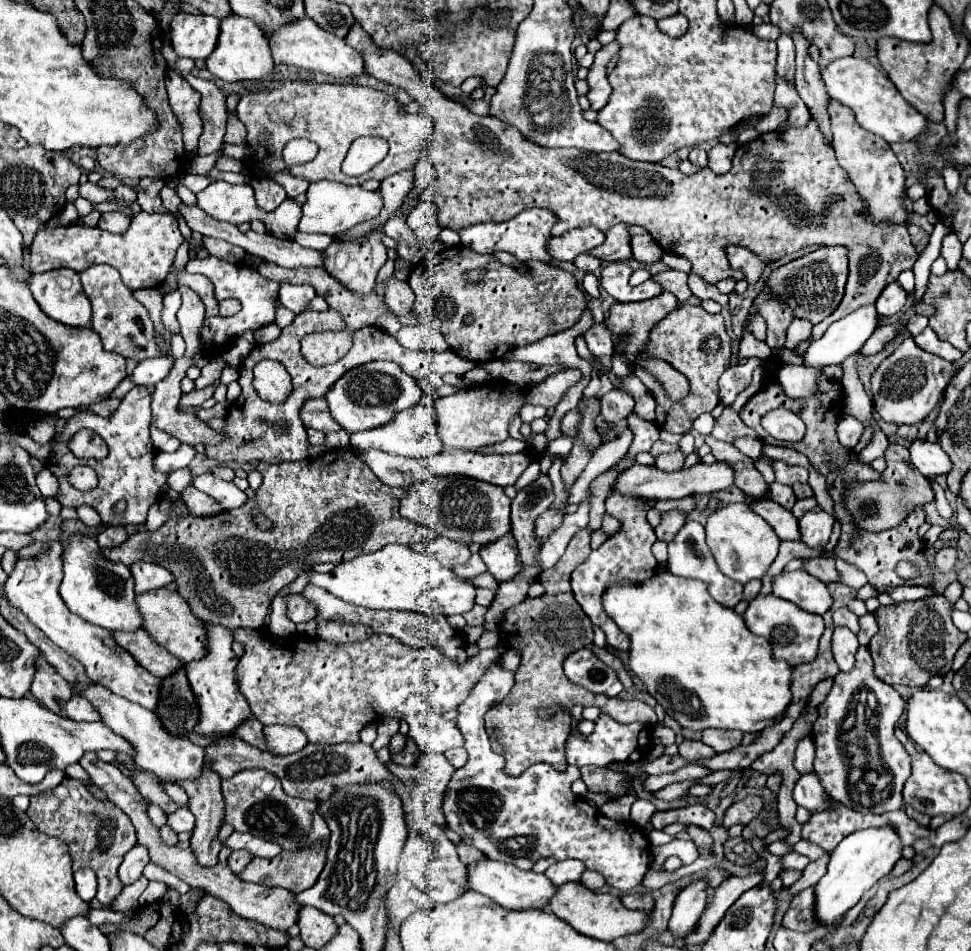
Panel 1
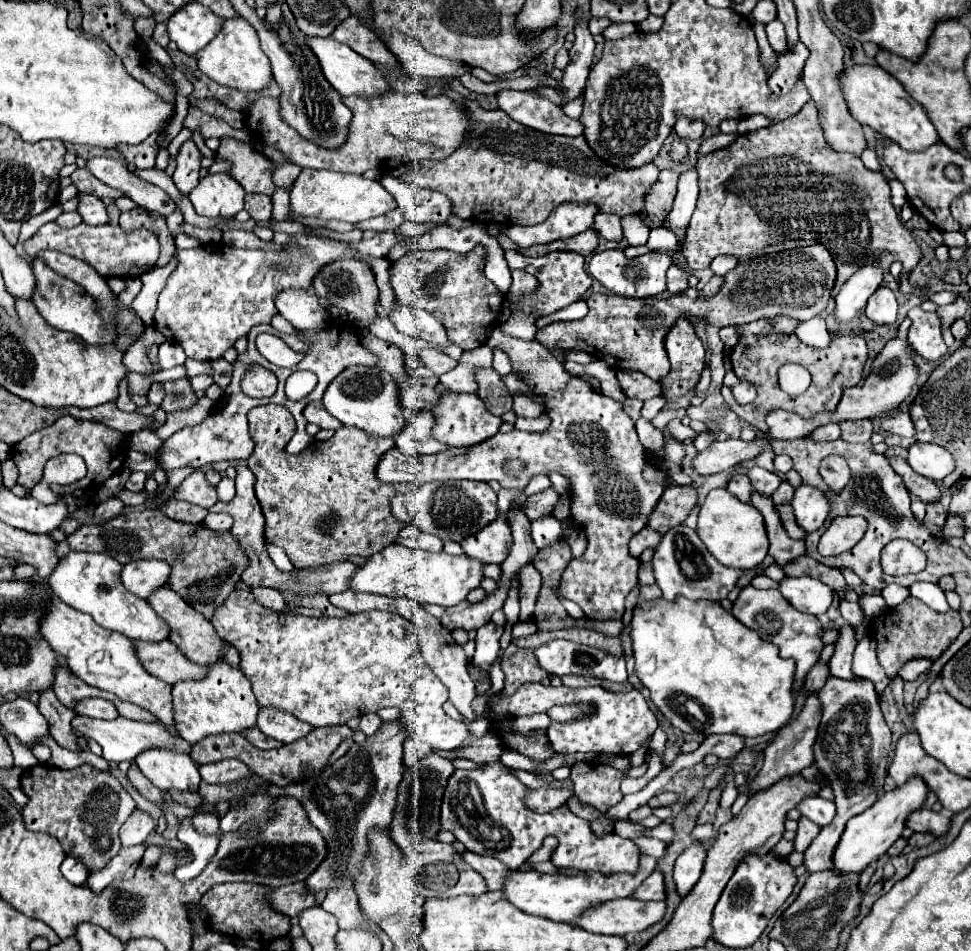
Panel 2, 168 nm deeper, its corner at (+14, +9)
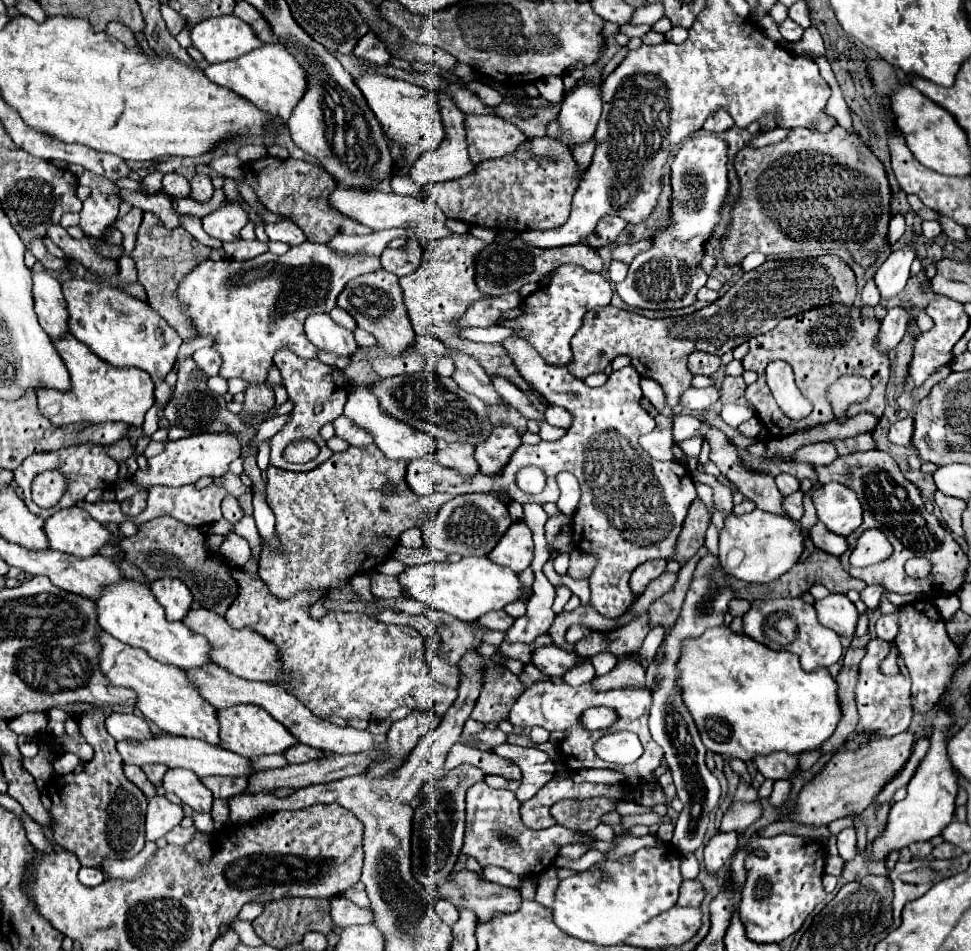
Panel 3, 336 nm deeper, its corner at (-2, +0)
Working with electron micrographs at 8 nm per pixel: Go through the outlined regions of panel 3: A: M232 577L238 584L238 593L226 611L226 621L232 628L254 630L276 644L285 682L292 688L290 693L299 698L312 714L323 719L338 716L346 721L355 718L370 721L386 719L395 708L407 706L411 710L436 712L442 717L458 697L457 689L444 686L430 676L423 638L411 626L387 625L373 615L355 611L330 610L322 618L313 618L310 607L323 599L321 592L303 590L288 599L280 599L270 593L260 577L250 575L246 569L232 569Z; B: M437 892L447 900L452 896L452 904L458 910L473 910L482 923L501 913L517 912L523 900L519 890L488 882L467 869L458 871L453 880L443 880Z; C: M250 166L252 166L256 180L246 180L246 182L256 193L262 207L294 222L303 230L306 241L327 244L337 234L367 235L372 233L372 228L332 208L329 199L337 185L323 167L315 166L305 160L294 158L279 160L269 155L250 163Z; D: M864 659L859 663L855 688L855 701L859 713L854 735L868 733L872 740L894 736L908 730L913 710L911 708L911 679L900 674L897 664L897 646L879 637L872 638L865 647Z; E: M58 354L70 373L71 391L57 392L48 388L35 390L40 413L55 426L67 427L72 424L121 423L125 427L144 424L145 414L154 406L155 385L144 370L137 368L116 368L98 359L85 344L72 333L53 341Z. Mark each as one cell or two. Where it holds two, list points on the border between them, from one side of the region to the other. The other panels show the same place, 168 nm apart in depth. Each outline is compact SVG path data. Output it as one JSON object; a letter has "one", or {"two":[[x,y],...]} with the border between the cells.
{"A":"one","B":"one","C":"one","D":{"two":[[891,643],[890,651],[882,661],[880,670],[888,674],[899,673]]},"E":"one"}

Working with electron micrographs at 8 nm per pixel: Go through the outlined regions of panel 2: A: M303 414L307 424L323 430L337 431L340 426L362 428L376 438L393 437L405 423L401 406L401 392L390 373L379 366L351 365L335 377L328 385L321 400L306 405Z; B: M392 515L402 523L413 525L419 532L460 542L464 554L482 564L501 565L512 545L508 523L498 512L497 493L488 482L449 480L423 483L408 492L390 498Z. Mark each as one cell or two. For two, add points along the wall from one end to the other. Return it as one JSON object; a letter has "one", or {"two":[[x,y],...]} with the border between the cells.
{"A":{"two":[[321,400],[321,404],[342,425]]},"B":{"two":[[499,514],[486,526],[483,526],[460,542]]}}

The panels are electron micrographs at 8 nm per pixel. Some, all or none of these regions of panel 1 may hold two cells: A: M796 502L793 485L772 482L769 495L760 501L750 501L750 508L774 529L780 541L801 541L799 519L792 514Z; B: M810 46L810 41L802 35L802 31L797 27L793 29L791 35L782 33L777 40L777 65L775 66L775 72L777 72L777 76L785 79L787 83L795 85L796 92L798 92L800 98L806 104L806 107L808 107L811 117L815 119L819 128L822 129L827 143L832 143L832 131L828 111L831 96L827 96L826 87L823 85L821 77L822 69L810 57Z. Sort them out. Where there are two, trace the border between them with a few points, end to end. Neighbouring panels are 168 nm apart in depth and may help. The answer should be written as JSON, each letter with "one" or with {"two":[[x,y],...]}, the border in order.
{"A":{"two":[[768,495],[772,500],[790,510]]},"B":{"two":[[791,35],[791,40],[794,44],[793,82]]}}

